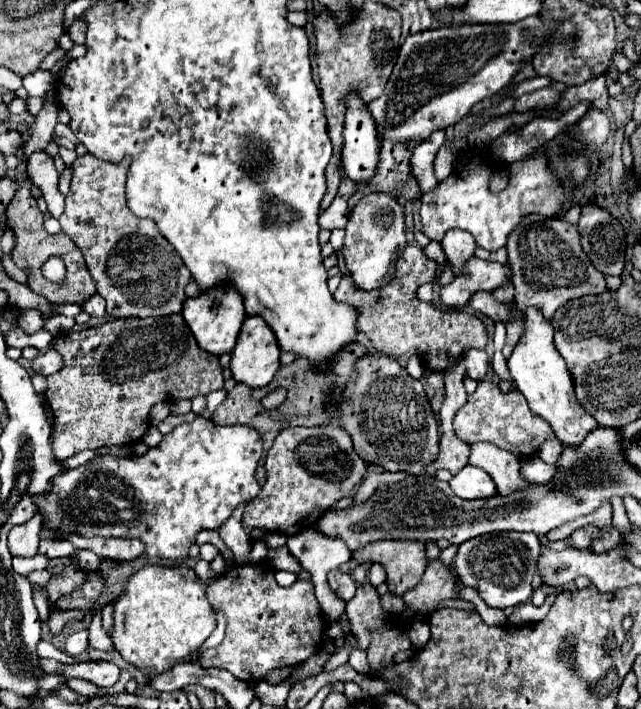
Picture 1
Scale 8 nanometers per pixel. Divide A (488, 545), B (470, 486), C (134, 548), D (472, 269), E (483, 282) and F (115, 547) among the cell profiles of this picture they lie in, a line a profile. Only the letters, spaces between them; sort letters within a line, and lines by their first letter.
A
B
C F
D E

